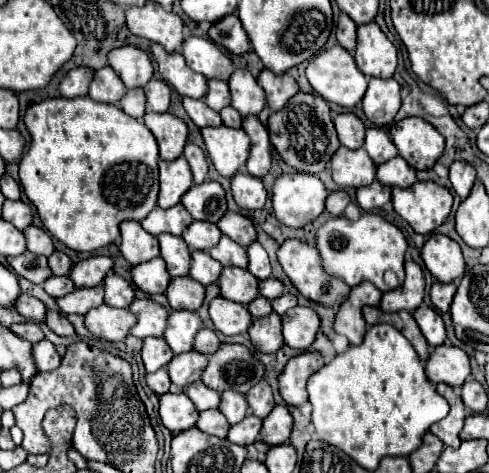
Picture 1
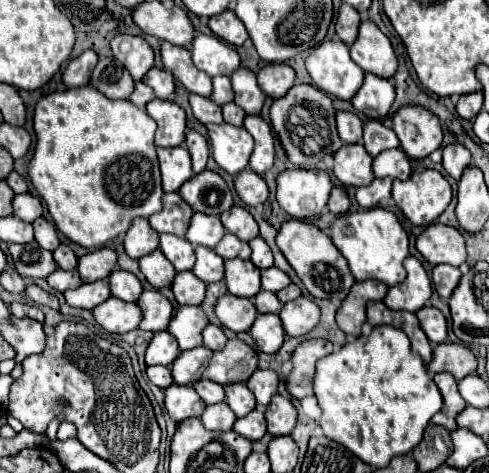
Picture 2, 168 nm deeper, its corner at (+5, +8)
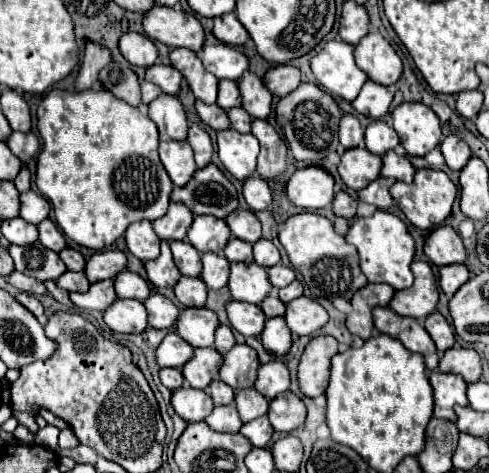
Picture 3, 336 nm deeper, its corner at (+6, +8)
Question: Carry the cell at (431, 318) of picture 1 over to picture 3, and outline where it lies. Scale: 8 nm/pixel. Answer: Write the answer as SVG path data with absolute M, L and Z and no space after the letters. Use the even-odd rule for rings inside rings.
M432 312L424 320L424 328L428 330L428 334L434 340L434 344L436 344L440 354L444 350L452 348L452 344L454 344L454 330L452 330L452 326L446 322L446 318L440 312Z

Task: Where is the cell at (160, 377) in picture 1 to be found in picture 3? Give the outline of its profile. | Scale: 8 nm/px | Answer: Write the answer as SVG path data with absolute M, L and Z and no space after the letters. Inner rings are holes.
M160 368L158 374L160 374L160 382L162 382L166 388L170 388L170 390L174 390L174 388L178 388L178 386L184 384L182 372L176 370L176 368Z

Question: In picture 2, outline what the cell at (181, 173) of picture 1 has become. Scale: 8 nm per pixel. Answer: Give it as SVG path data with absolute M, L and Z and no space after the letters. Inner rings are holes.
M175 146L175 148L157 148L159 164L161 164L161 176L163 176L163 190L165 192L177 192L185 180L193 176L191 172L191 156L187 148Z

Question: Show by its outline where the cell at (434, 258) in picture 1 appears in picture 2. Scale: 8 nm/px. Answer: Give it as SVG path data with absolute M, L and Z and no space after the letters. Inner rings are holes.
M445 224L427 226L417 238L415 246L431 266L437 266L437 264L461 266L467 258L465 240L461 232Z

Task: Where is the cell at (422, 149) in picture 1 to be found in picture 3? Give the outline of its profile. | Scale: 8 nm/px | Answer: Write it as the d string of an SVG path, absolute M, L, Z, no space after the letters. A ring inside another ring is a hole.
M420 102L394 108L392 124L408 156L426 156L442 140L438 116Z

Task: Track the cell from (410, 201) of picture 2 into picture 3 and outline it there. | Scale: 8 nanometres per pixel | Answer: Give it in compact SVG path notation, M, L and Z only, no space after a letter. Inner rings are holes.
M424 168L414 174L412 184L406 184L402 181L396 181L390 188L392 198L396 200L398 208L406 214L406 218L416 226L416 228L436 228L438 224L444 222L444 218L450 214L454 198L456 198L456 186L452 180L442 172L442 170L432 170Z

